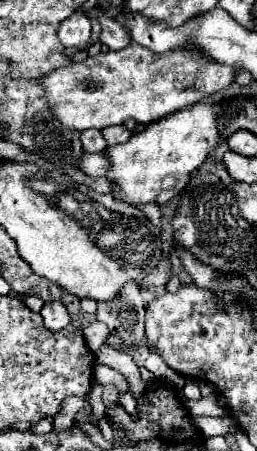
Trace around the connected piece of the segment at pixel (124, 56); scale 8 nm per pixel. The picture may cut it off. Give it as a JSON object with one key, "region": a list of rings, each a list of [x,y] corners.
{"region":[[[127,45],[121,51],[97,53],[83,63],[55,69],[41,77],[41,87],[57,119],[69,129],[85,131],[91,127],[103,129],[119,125],[125,119],[135,119],[137,123],[157,121],[227,89],[235,83],[237,71],[239,69],[229,69],[215,61],[205,61],[201,53],[153,53],[141,49],[141,45]]]}

